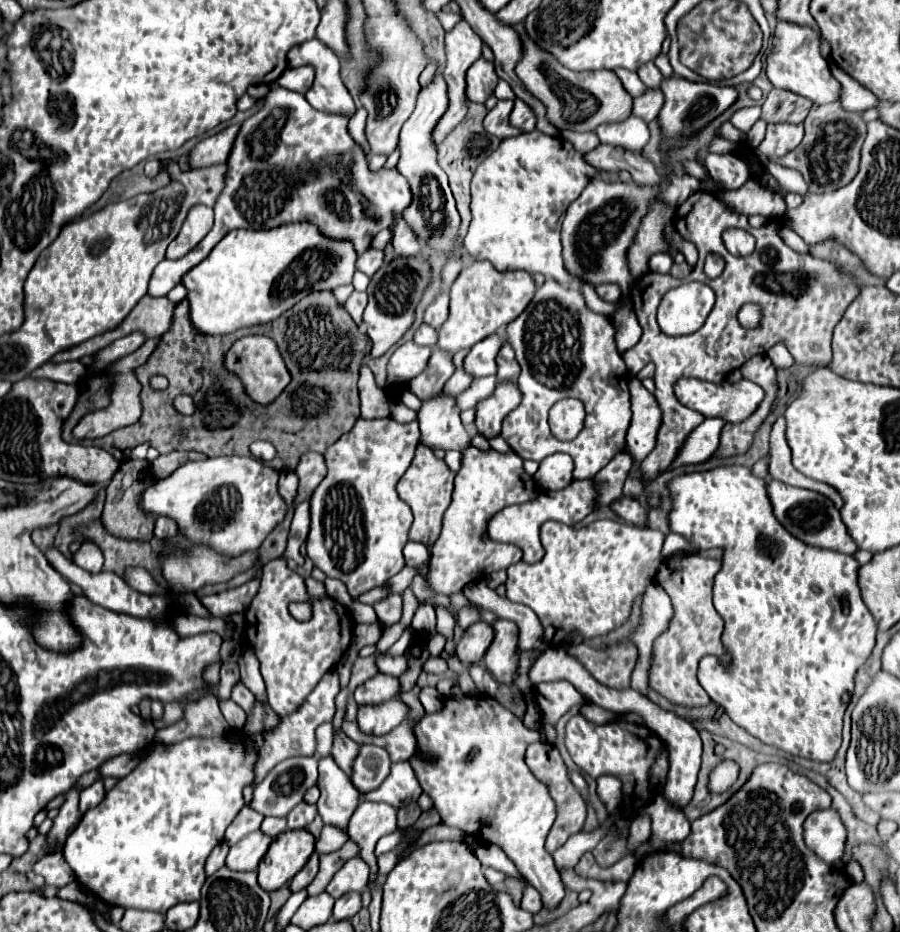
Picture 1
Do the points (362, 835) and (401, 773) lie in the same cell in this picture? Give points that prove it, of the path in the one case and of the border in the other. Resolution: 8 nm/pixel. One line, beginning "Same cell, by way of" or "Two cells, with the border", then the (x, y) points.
Two cells, with the border (362, 800), (367, 802), (387, 802), (388, 804), (390, 804), (390, 806), (393, 806), (397, 810)

